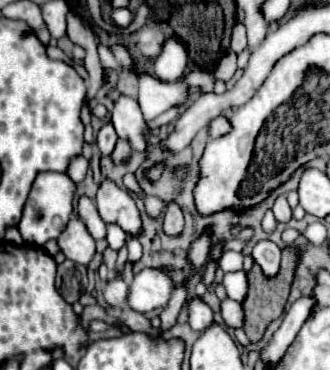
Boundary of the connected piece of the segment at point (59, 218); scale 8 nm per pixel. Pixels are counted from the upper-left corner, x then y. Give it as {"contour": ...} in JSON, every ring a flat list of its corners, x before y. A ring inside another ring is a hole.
{"contour":[[39,173,33,181,33,187,23,207,23,215,17,229,25,243,43,247,49,239,57,239,61,235,61,231,69,223,69,215,73,213,73,209,75,209,75,183,69,179,69,175]]}

